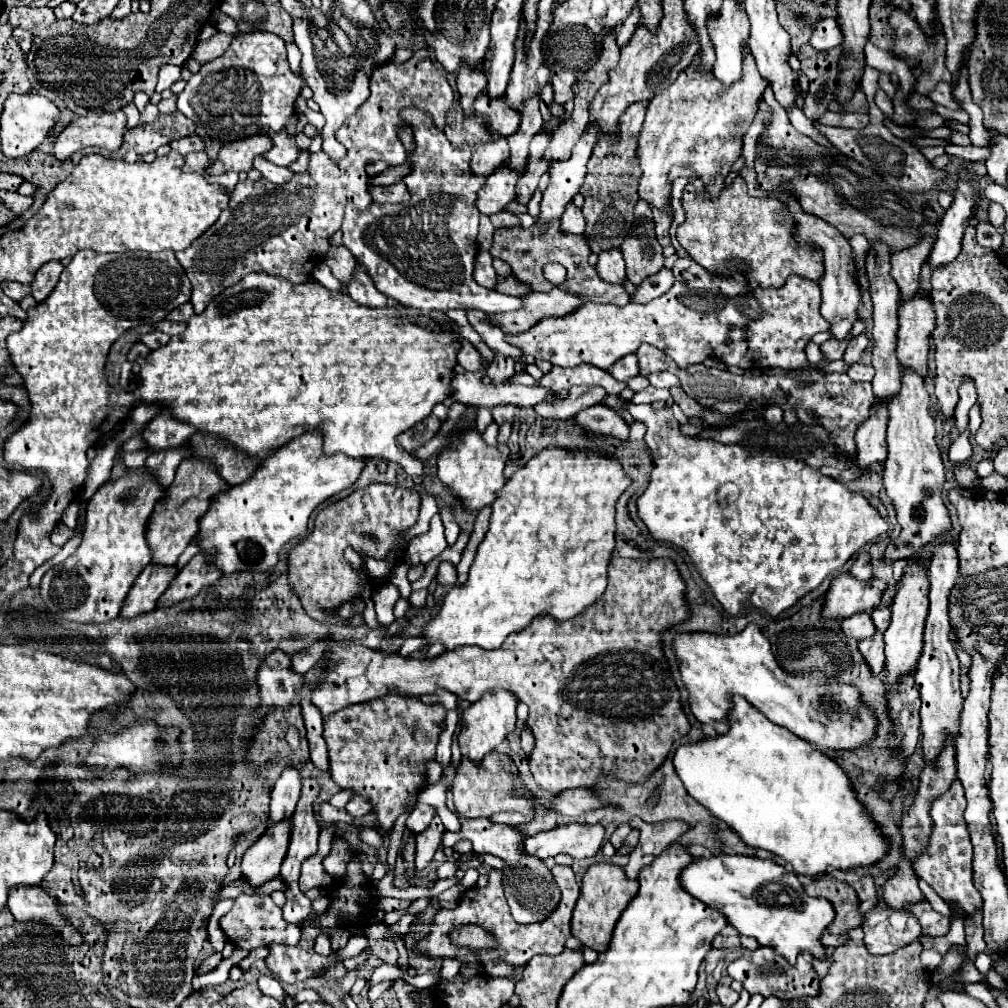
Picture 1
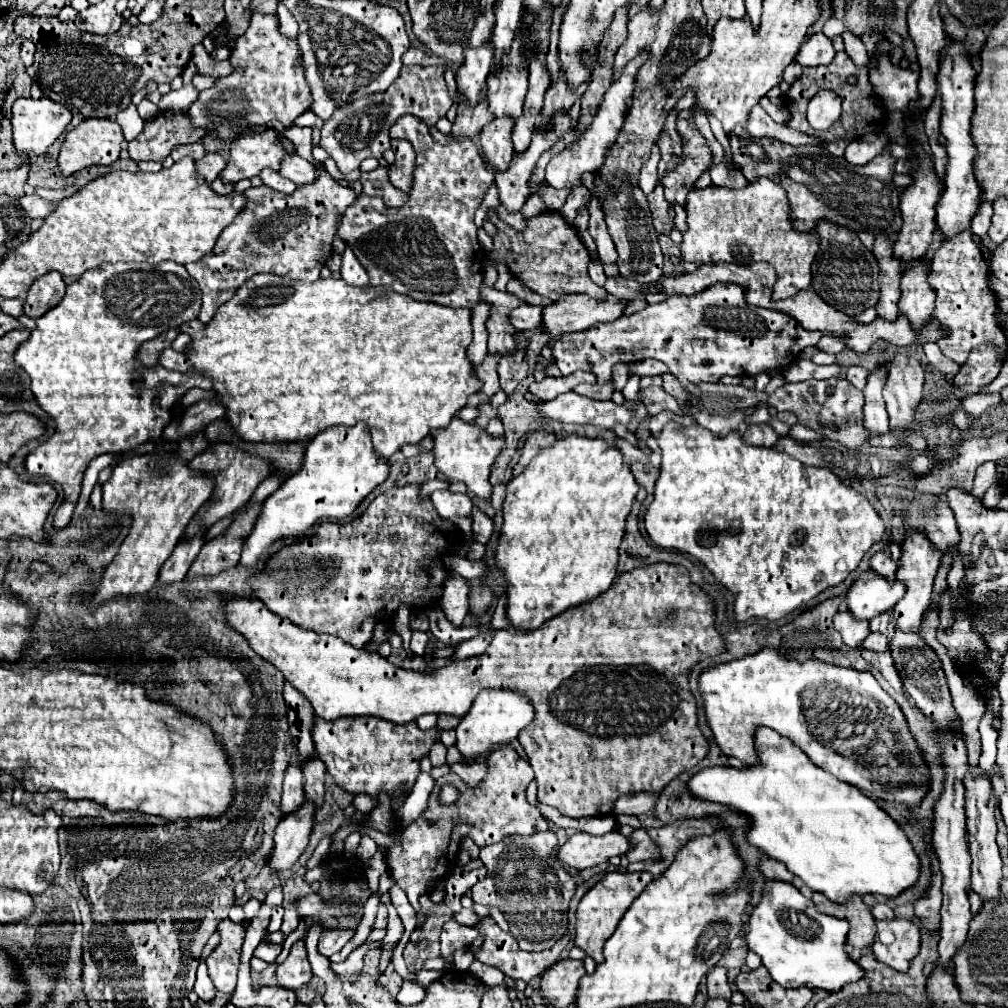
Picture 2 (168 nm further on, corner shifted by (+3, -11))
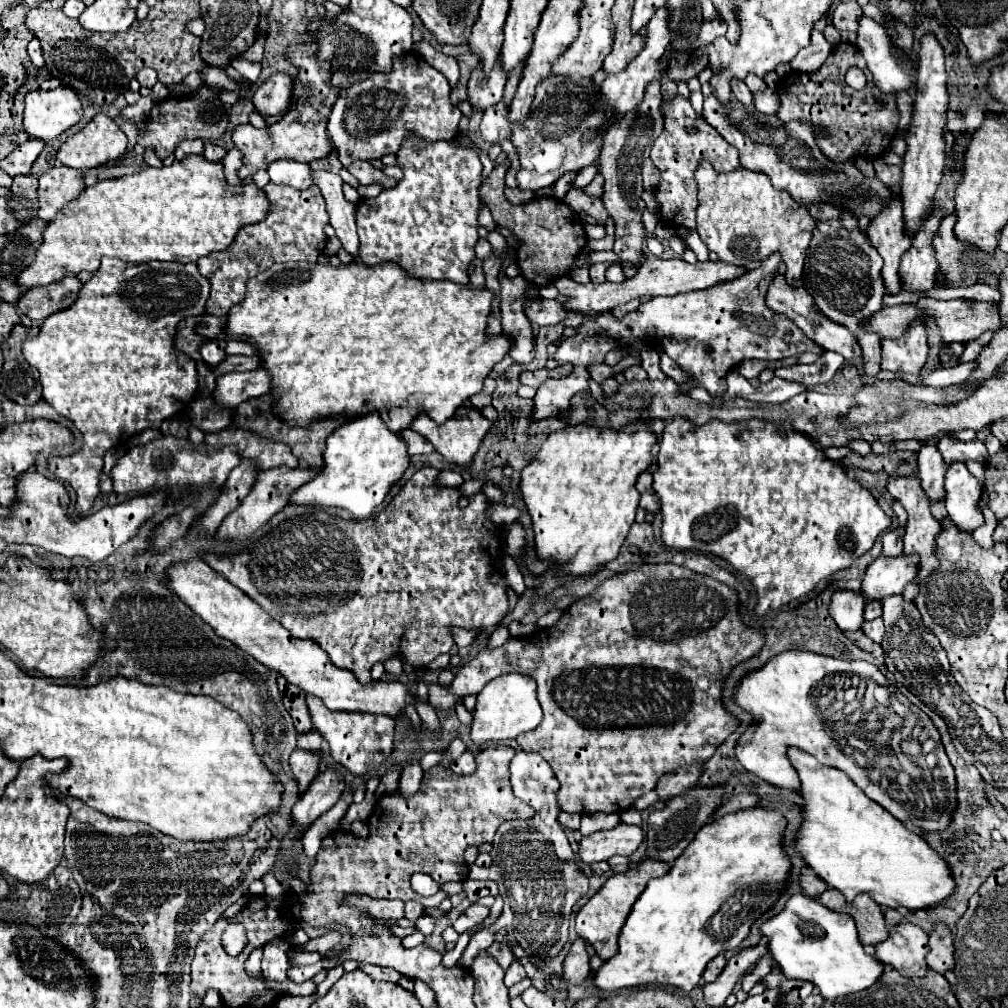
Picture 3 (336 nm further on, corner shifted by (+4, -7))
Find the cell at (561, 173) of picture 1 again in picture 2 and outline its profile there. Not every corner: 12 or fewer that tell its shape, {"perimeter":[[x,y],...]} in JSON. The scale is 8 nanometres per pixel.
{"perimeter":[[642,49],[606,91],[578,141],[546,167],[556,189],[574,189],[598,171],[618,137],[640,67]]}

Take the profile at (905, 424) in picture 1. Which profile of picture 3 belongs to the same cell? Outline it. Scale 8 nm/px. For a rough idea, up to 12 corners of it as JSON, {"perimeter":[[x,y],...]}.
{"perimeter":[[915,321],[901,339],[883,339],[881,369],[919,375],[927,335]]}

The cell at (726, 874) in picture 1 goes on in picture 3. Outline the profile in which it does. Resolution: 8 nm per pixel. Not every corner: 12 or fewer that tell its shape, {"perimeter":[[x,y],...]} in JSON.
{"perimeter":[[801,891],[759,931],[789,979],[825,999],[871,987],[883,963],[853,917]]}

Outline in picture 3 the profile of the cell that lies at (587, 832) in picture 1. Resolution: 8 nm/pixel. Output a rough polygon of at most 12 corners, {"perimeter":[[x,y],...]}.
{"perimeter":[[619,823],[579,843],[585,865],[631,855],[643,841],[637,825]]}

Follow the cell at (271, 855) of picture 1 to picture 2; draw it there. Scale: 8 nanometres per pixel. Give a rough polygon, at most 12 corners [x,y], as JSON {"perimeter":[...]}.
{"perimeter":[[304,803],[278,823],[272,869],[284,871],[308,845],[316,817]]}

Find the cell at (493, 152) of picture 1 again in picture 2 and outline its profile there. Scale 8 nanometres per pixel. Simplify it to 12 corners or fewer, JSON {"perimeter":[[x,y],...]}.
{"perimeter":[[496,117],[478,135],[494,171],[514,155],[514,117]]}

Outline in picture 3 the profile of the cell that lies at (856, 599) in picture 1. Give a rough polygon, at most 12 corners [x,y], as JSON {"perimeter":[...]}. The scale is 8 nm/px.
{"perimeter":[[917,557],[875,559],[863,577],[867,601],[901,595]]}

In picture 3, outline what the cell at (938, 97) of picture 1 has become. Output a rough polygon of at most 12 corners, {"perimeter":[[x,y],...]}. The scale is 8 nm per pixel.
{"perimeter":[[859,19],[857,47],[875,87],[909,91],[915,69],[887,31]]}

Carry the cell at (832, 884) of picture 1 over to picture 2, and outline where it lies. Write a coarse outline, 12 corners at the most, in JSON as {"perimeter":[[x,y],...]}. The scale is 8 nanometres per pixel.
{"perimeter":[[822,893],[812,901],[818,911],[852,925],[850,947],[874,943],[876,919],[860,897],[832,903]]}

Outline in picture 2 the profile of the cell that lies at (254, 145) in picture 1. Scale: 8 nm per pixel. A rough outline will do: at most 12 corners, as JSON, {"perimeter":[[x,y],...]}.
{"perimeter":[[274,129],[232,141],[220,177],[238,183],[278,171],[286,151]]}

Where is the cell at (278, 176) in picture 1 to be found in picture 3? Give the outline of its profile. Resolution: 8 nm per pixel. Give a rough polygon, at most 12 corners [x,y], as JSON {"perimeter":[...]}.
{"perimeter":[[277,161],[267,167],[273,183],[307,189],[307,163]]}

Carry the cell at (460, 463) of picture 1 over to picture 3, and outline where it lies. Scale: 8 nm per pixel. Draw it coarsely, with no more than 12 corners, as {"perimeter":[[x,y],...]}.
{"perimeter":[[469,405],[443,425],[417,415],[413,431],[447,463],[469,467],[493,423]]}

